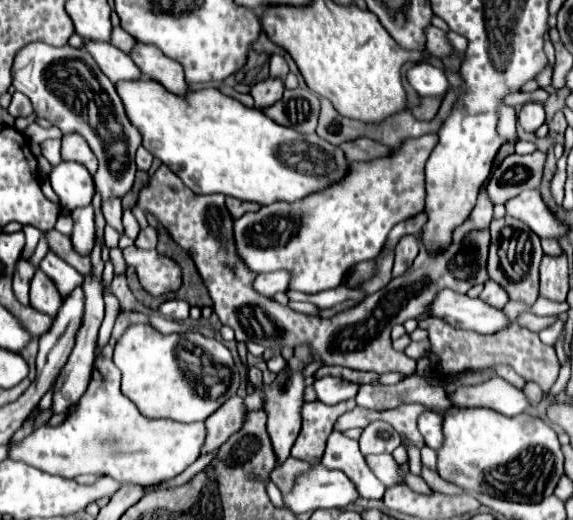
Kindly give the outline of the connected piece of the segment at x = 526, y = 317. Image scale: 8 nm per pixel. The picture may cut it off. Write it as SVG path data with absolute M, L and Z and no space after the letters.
M521 314L517 318L517 322L523 324L523 328L527 328L531 332L539 332L539 330L551 326L555 322L555 318L539 318L539 316L533 316L533 314Z

